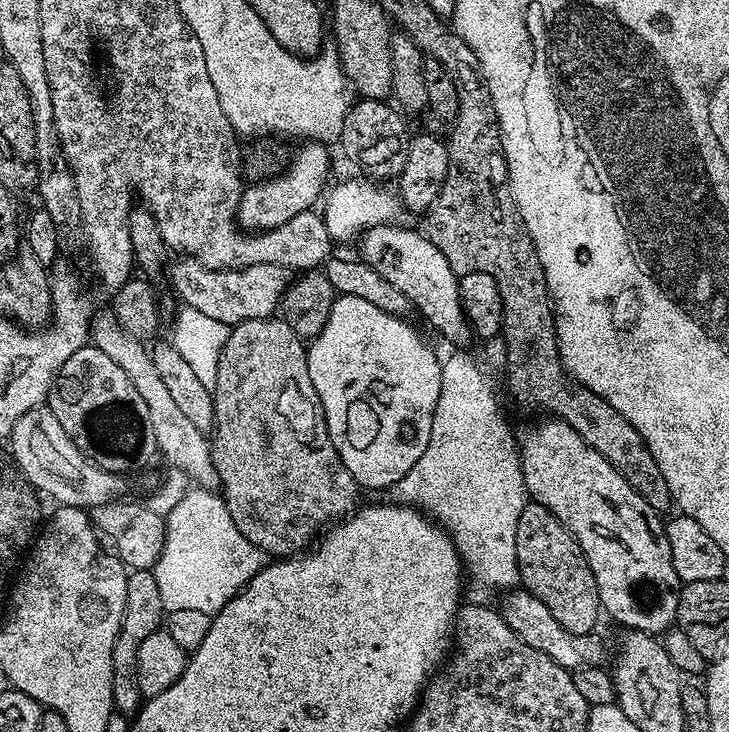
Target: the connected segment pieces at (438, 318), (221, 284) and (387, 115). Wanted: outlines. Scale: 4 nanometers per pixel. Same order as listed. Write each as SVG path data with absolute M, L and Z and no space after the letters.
M381 223L369 228L359 237L359 255L386 282L390 282L406 294L413 309L424 315L424 320L436 332L441 332L448 340L456 344L464 344L470 337L468 318L460 301L460 282L442 252L423 231L415 232L412 228L399 228L399 223Z
M191 258L177 260L180 261L177 264L175 261L170 268L173 290L186 302L189 301L186 299L190 296L191 287L198 282L199 298L196 300L196 306L202 314L207 314L210 318L218 318L218 322L229 326L272 316L279 309L280 300L290 283L289 273L282 266L259 264L245 268L210 270Z
M360 98L357 101L357 104L355 101L349 107L344 116L339 147L344 147L345 154L364 171L361 173L365 177L375 178L380 182L384 182L387 176L399 177L401 170L406 166L406 154L410 143L410 131L408 132L403 120L405 117L391 103L384 100Z

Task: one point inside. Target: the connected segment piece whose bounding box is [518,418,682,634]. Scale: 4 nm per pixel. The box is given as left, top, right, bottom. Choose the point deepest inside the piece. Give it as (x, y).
(623, 539)

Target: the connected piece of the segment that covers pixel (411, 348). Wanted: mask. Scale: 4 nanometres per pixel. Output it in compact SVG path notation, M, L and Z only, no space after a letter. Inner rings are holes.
M337 295L334 306L330 310L330 318L326 318L326 326L322 326L322 330L317 336L311 337L310 343L307 345L310 382L314 382L314 390L324 408L330 442L334 442L334 450L338 450L338 458L342 458L342 466L346 466L346 470L350 470L350 474L356 479L357 485L361 489L391 489L392 485L398 482L398 478L402 478L402 474L409 472L410 466L414 466L414 462L418 462L418 458L422 458L422 450L426 450L426 442L430 442L434 410L438 406L438 394L440 393L441 361L438 356L436 360L435 354L430 349L420 348L420 336L407 324L408 322L407 319L391 316L378 310L378 306L370 306L370 302L366 302L362 298Z

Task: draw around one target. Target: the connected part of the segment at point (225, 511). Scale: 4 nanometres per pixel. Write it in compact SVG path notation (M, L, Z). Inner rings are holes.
M199 486L189 487L188 493L178 502L178 506L174 506L174 510L170 510L166 517L166 535L164 537L164 549L158 558L155 568L152 569L154 578L158 578L158 590L162 594L162 606L165 613L174 610L202 610L209 614L215 614L222 610L222 606L226 606L226 602L230 602L230 598L234 598L240 592L244 591L244 587L250 582L250 578L254 578L254 574L258 574L266 563L266 553L258 546L244 538L237 526L234 526L234 518L230 518L230 510L224 505L224 497L219 491L209 490Z

